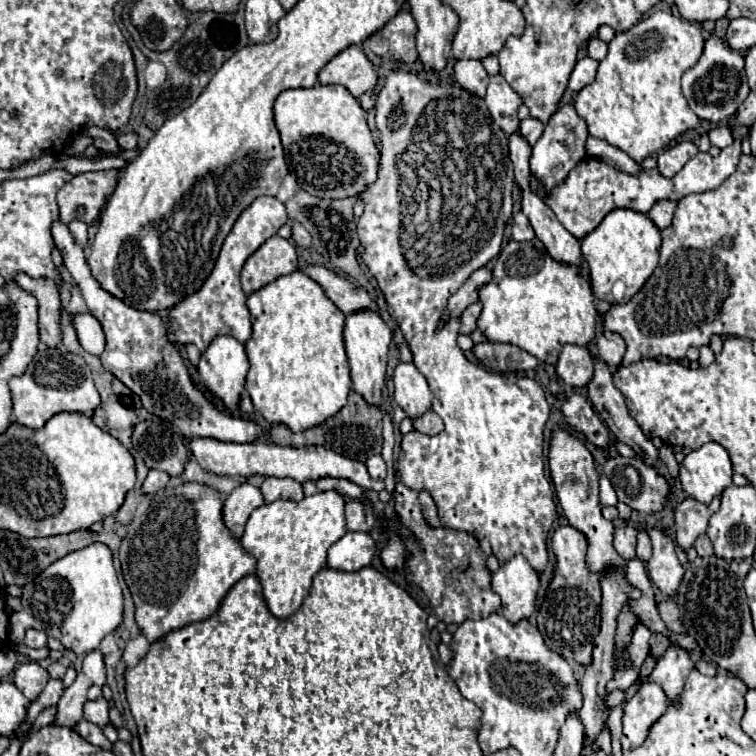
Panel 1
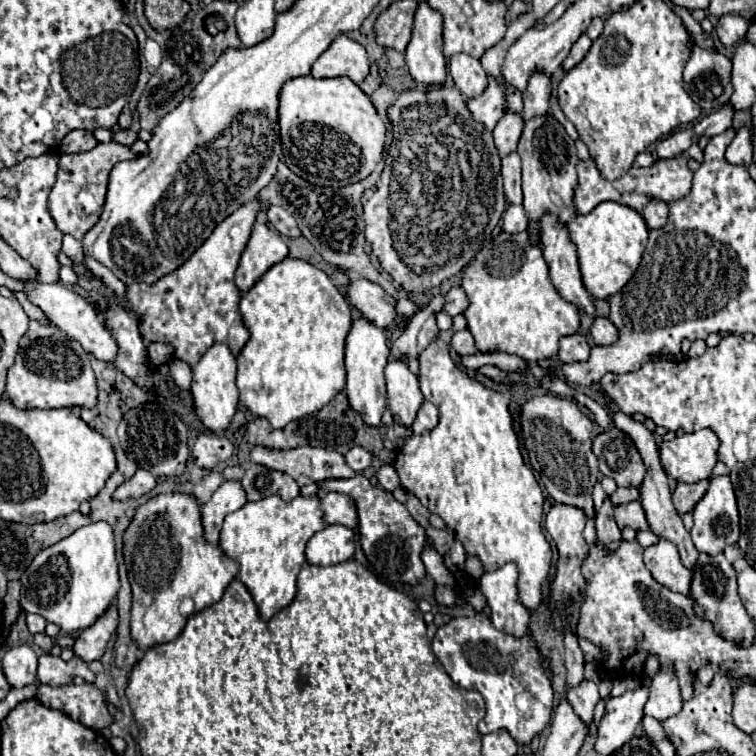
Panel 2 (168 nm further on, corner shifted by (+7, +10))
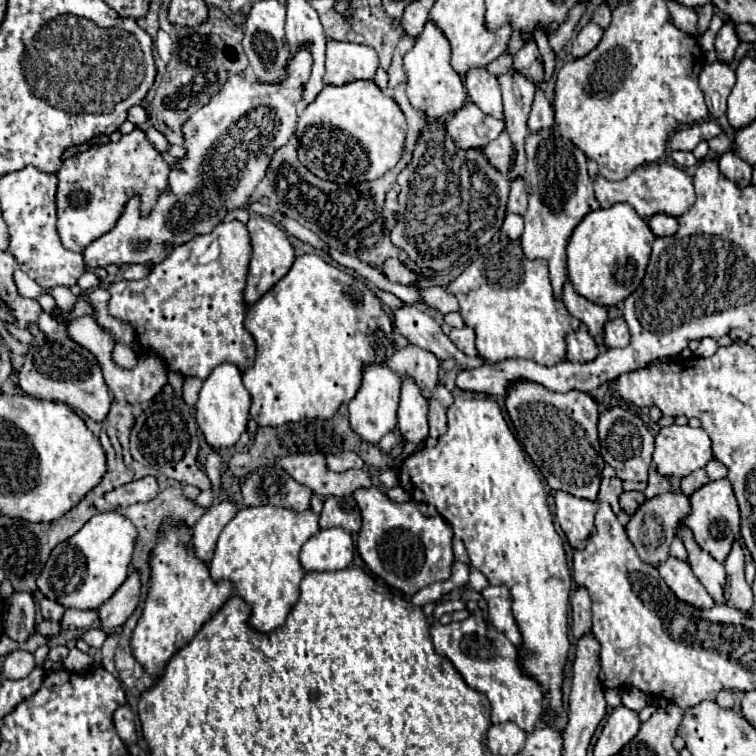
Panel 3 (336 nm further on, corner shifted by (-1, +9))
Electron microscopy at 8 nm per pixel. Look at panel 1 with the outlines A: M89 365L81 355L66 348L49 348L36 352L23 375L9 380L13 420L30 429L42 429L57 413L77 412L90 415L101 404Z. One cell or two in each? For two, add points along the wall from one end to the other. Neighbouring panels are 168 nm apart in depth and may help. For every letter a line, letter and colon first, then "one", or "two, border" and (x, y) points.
A: one

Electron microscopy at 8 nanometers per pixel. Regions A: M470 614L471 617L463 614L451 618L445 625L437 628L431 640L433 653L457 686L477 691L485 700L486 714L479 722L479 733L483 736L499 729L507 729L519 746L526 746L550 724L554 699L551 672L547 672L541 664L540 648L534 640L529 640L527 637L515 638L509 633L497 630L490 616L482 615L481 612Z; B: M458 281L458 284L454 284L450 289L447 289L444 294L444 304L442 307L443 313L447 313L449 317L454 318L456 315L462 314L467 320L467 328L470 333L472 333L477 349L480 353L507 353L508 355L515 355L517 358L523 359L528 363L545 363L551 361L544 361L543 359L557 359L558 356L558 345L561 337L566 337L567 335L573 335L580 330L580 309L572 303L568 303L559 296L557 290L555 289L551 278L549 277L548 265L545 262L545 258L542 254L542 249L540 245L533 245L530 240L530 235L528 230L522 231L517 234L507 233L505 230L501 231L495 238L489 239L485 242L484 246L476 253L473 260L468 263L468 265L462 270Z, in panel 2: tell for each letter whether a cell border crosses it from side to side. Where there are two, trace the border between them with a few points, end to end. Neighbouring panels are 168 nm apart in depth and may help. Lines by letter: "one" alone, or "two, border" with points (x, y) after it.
A: one
B: two, border (458, 283), (468, 301), (462, 313)

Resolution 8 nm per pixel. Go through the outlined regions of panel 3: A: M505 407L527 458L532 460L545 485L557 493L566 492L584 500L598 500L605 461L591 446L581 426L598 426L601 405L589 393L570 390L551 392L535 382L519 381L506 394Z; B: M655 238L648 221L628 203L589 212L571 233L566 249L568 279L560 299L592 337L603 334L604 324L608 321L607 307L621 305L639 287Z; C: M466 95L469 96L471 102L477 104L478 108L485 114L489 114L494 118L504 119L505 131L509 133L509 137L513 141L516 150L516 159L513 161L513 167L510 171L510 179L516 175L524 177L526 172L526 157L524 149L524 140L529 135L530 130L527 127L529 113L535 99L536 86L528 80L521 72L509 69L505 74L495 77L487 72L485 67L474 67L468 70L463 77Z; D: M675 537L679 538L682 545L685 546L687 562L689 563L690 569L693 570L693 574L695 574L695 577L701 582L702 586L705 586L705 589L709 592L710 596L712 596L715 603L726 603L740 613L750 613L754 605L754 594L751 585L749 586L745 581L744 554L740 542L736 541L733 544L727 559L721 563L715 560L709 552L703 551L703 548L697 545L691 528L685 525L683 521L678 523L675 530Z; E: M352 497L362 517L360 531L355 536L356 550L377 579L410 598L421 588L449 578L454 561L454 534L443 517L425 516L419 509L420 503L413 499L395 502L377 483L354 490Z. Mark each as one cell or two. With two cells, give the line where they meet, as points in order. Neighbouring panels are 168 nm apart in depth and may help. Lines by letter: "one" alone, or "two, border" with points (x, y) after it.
A: one
B: two, border (567, 279), (584, 297), (606, 307)
C: two, border (497, 77), (501, 98), (504, 118)
D: two, border (722, 563), (725, 572), (723, 586), (724, 602)
E: one

